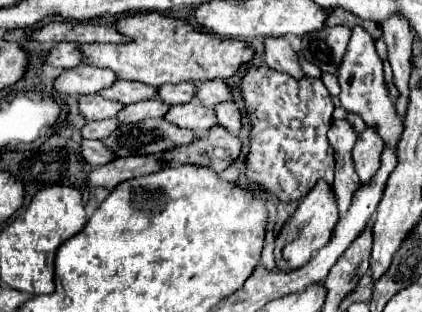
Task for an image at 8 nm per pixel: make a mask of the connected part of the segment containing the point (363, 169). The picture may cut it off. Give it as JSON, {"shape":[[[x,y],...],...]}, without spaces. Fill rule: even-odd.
{"shape":[[[366,127],[366,131],[358,135],[352,155],[354,155],[354,165],[360,177],[360,183],[364,185],[370,183],[376,171],[380,169],[380,155],[382,155],[380,139],[376,139],[376,131],[372,131],[372,127]]]}

